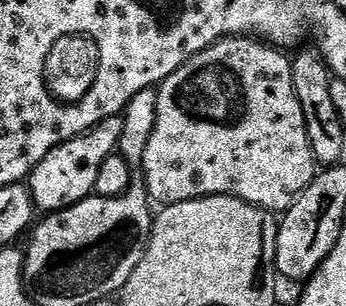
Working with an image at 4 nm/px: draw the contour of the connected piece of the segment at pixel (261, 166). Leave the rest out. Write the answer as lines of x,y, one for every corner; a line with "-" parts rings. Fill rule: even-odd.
227,36
214,46
194,54
172,76
168,76
157,87
158,111
156,112
156,128
152,128
148,163
150,162
150,178
146,182
146,193
151,199
162,202
163,207
175,206
178,202
187,202
193,198
207,198
210,194
223,194
244,200
248,204
271,212
285,212
294,205
295,198
314,181
316,163
310,148
304,112
300,108
300,100
296,100
296,90
292,84
291,59
285,58
279,47
271,46
265,40
253,36

